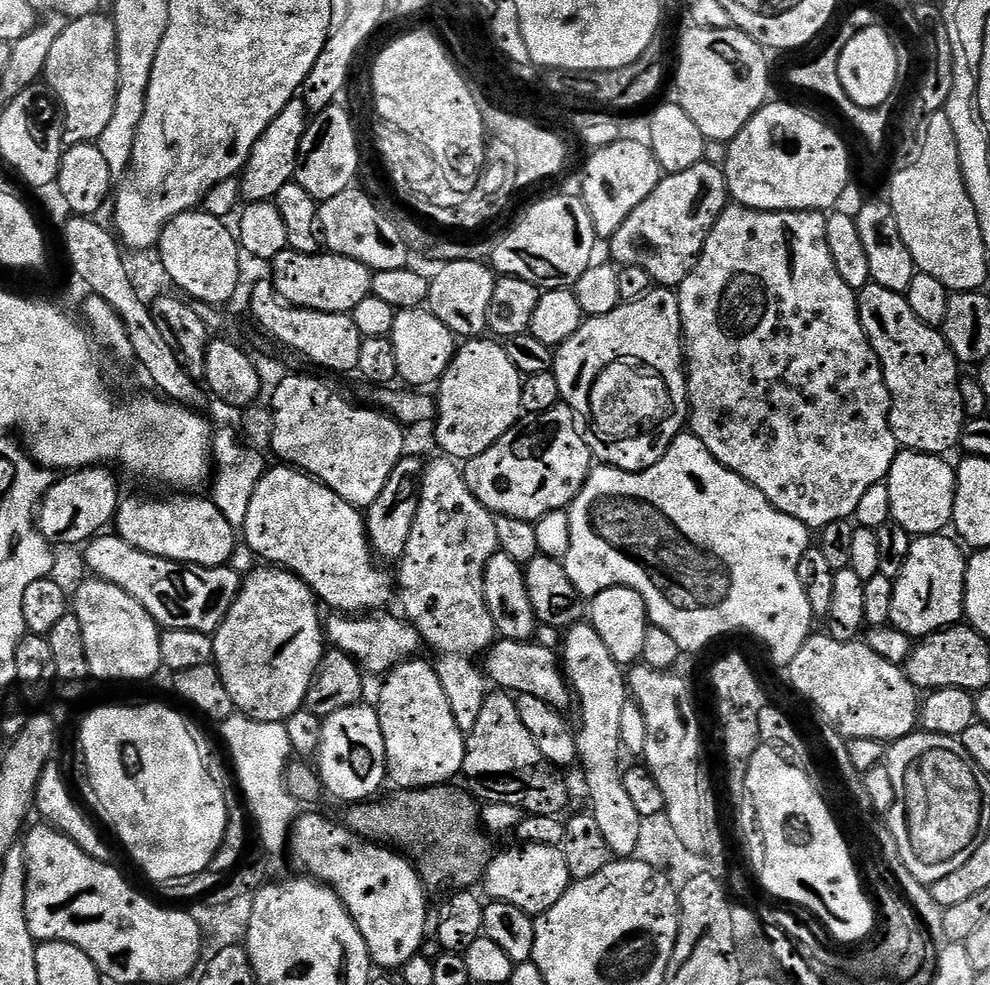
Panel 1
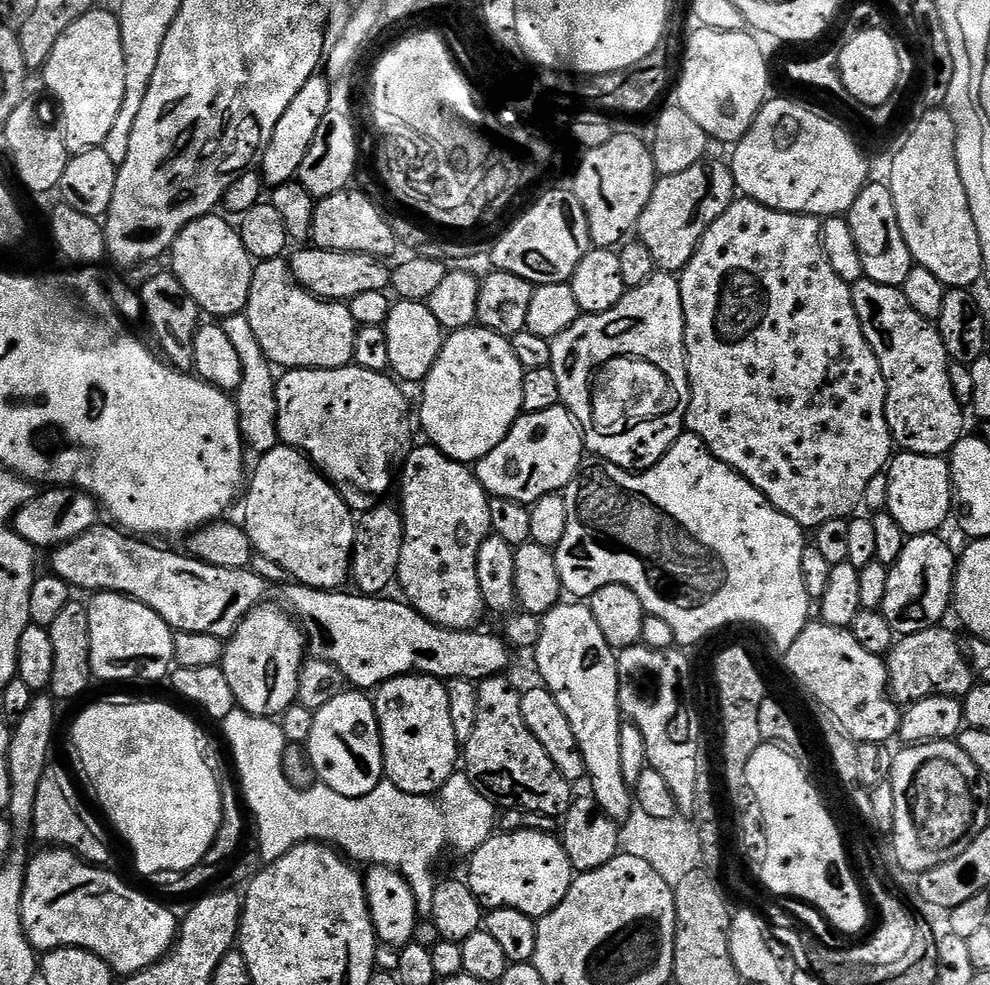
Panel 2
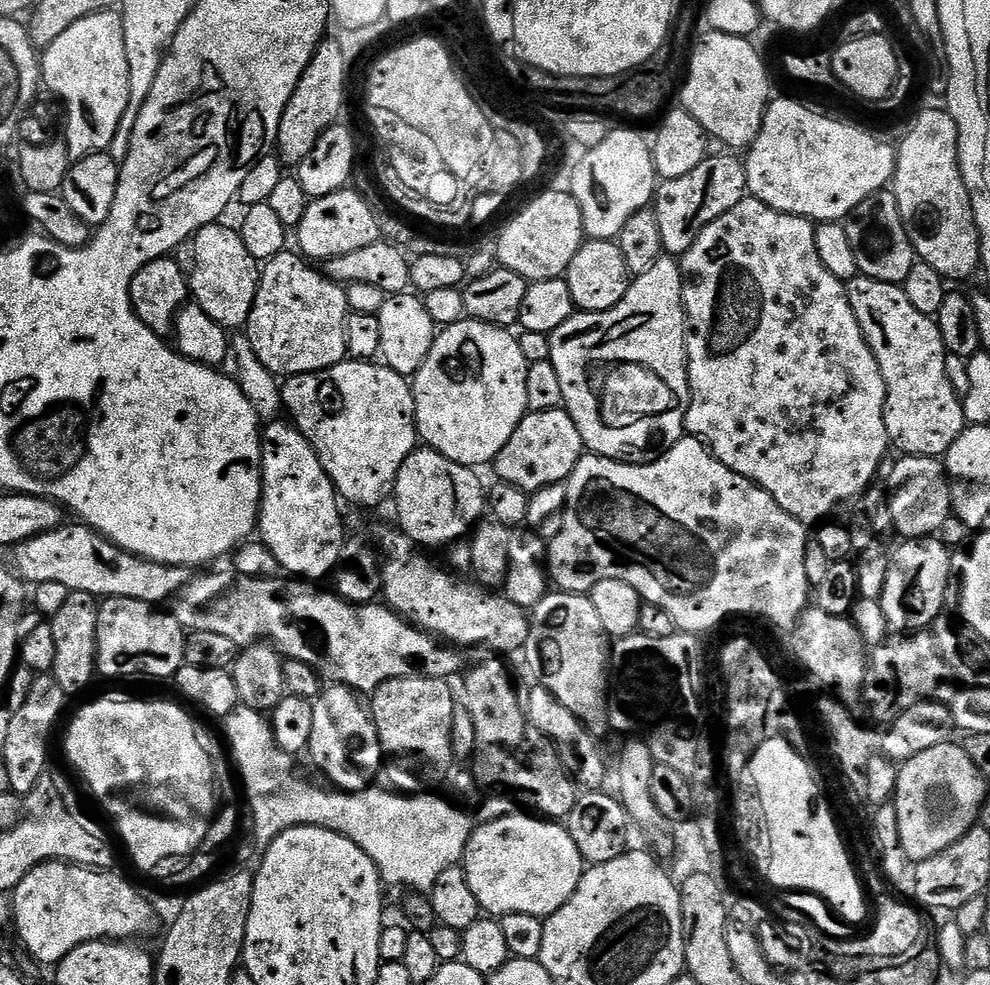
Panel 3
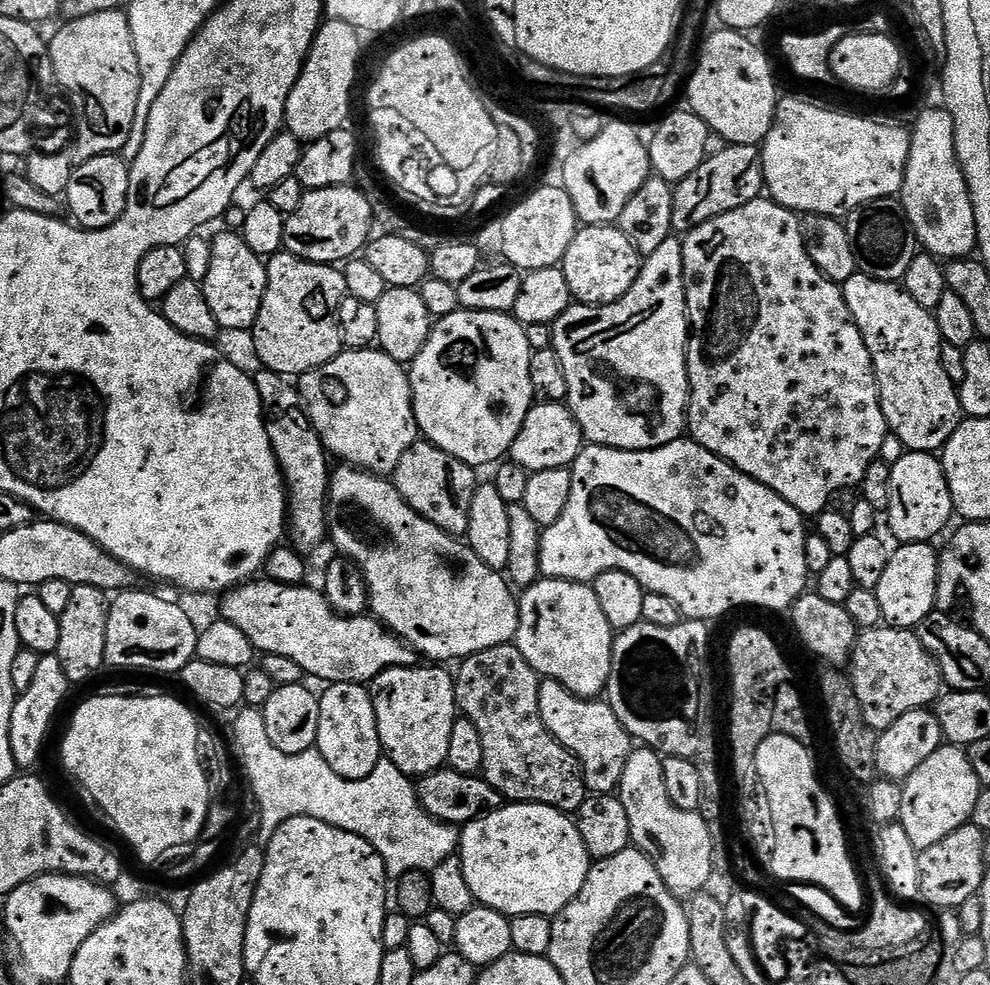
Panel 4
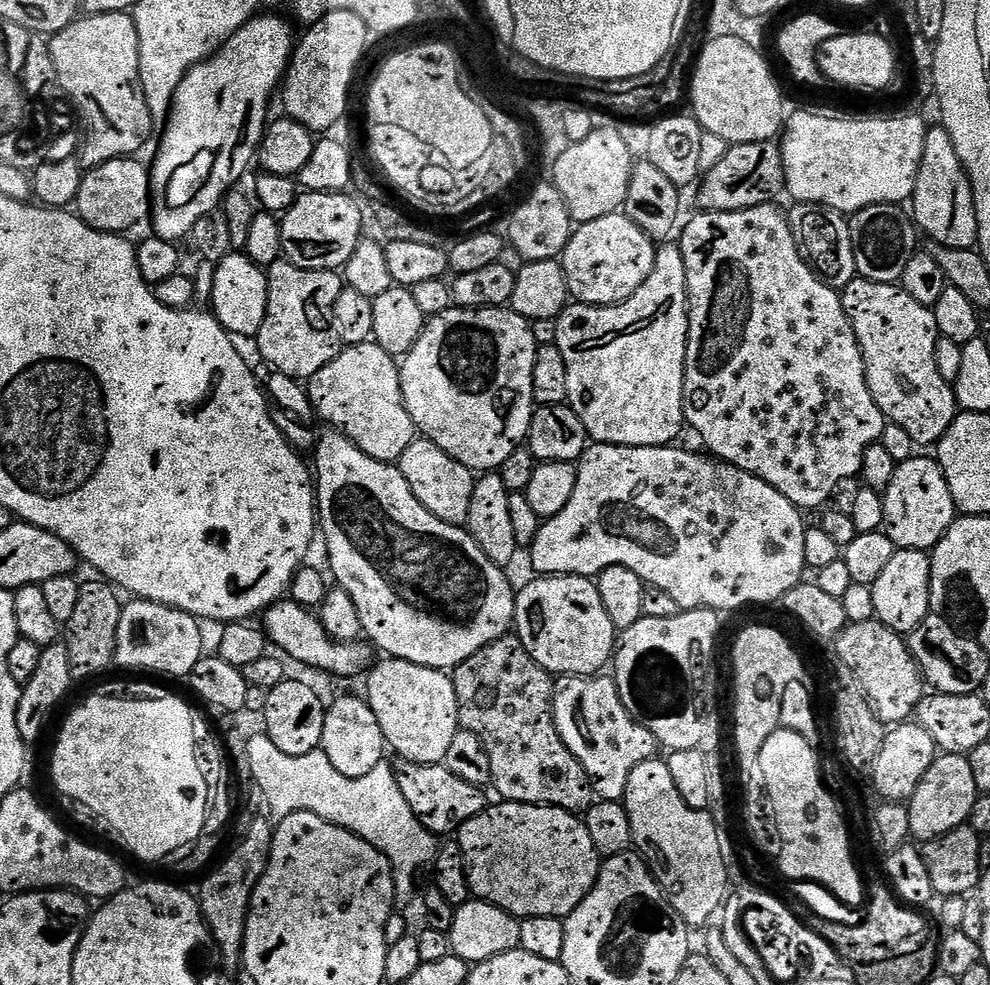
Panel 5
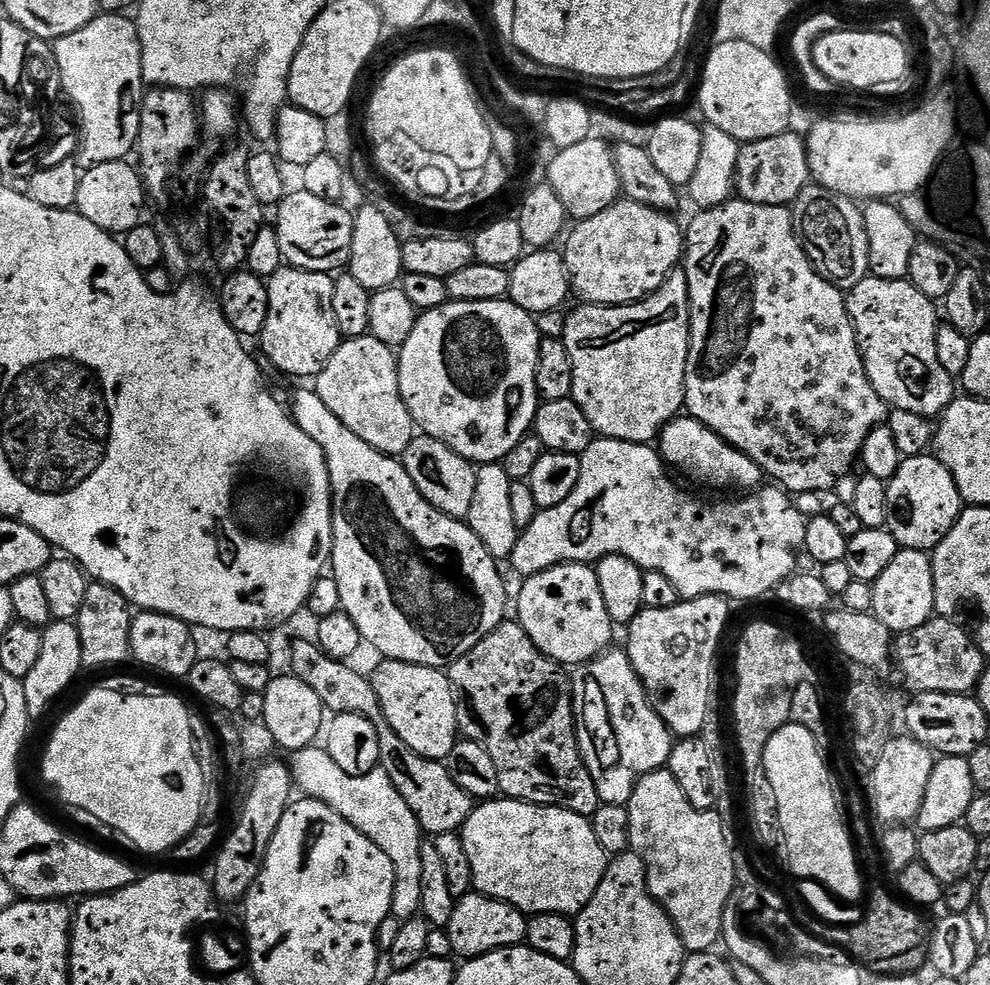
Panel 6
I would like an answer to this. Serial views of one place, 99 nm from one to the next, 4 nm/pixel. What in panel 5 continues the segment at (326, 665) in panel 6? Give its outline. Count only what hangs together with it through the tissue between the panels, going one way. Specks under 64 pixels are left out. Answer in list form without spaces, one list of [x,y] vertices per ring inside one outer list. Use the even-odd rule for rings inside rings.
[[[395,757],[391,765],[395,781],[405,795],[406,802],[410,803],[415,816],[432,835],[453,835],[470,818],[489,807],[490,800],[483,790],[448,770],[447,765],[414,763],[400,757]]]

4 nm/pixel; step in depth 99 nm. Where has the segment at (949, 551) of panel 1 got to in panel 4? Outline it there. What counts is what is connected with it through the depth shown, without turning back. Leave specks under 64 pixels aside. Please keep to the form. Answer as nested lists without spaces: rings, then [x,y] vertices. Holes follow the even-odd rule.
[[[931,543],[900,544],[889,555],[875,594],[883,619],[897,628],[915,629],[936,608],[936,583],[940,580],[940,557]]]

